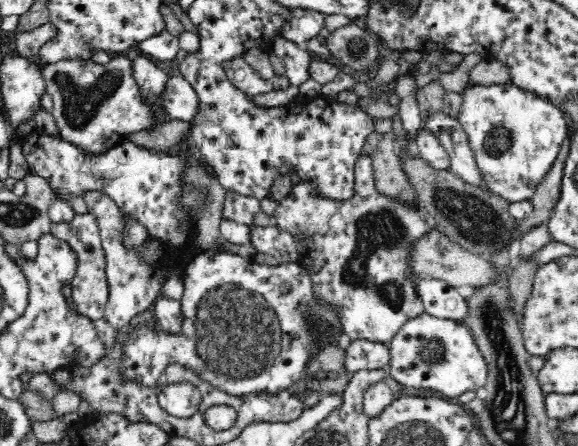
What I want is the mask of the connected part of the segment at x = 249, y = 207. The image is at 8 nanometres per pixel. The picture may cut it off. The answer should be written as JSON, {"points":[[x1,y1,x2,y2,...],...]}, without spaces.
{"points":[[229,190,223,198,221,221,233,221,239,224,253,225,255,214,259,214,259,199,243,196,237,191]]}

